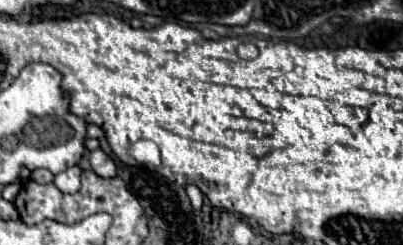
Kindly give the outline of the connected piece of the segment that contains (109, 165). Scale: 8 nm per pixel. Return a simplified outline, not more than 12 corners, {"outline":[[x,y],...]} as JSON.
{"outline":[[99,148],[91,168],[101,178],[115,176],[115,162]]}

